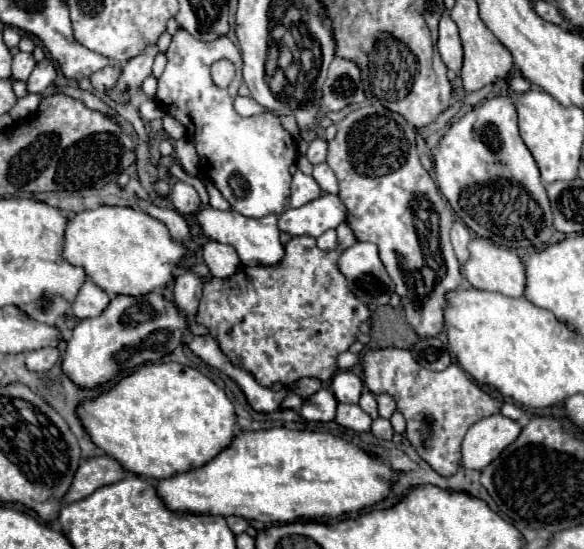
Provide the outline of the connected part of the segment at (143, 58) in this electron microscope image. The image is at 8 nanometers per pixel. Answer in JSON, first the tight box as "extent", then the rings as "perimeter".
{"extent":[107,46,157,104],"perimeter":[[[147,46],[143,54],[131,58],[123,68],[121,68],[121,76],[117,80],[117,84],[107,90],[109,98],[117,104],[129,104],[131,96],[141,88],[143,80],[147,76],[151,76],[151,66],[153,66],[153,58],[157,56],[157,46]]]}

